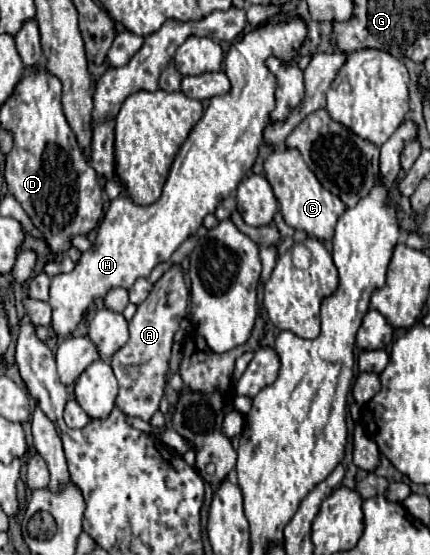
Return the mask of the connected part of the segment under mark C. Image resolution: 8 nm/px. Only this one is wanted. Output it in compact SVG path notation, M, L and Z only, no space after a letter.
M275 149L265 159L265 177L273 187L273 193L279 201L283 219L293 229L303 229L307 235L317 237L319 241L333 237L333 227L339 215L345 211L343 201L329 193L315 177L315 173L305 165L301 153L297 149Z

